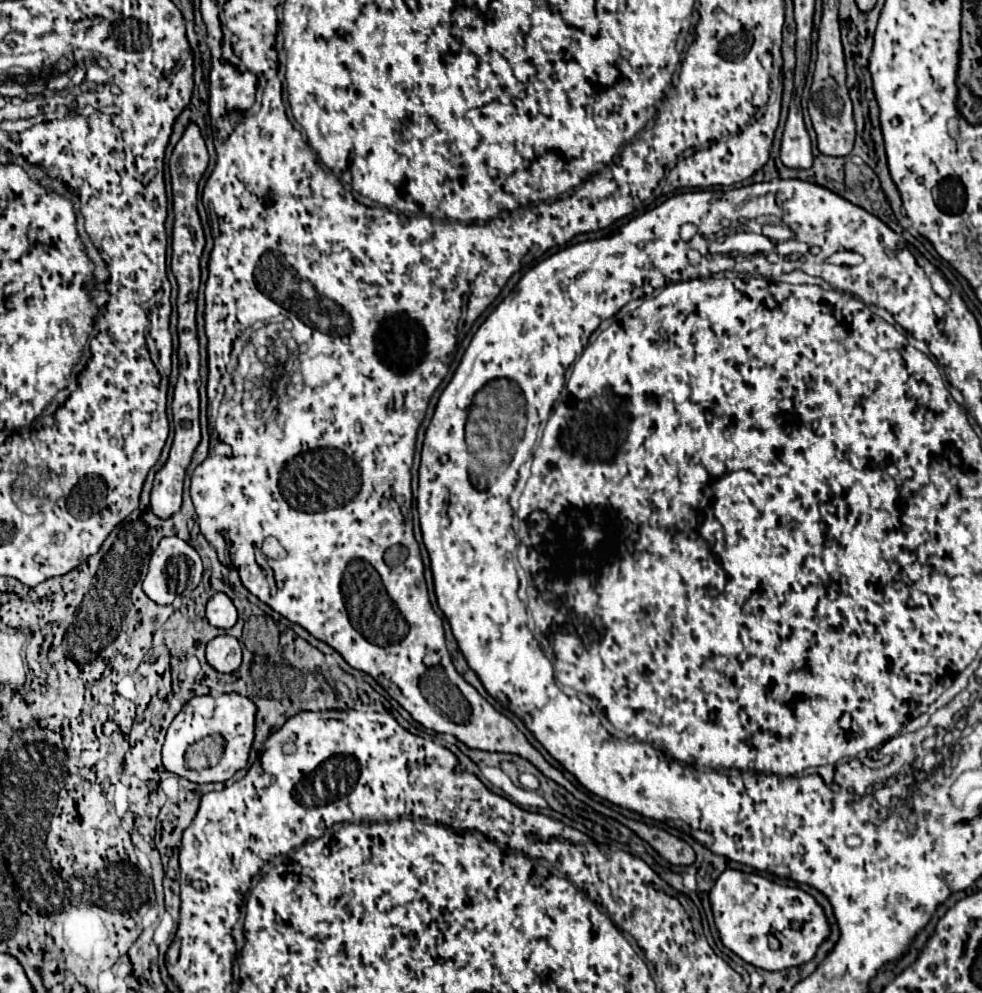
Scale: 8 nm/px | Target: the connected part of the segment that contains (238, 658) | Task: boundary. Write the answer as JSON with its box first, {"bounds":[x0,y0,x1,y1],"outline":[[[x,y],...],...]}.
{"bounds":[206,635,242,673],"outline":[[[230,635],[214,637],[206,647],[206,661],[218,673],[234,673],[242,663],[242,649],[238,639]]]}

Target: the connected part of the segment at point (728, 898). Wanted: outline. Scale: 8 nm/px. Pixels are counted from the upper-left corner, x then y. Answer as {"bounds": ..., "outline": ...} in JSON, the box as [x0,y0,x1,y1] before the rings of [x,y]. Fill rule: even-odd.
{"bounds":[710,869,830,971],"outline":[[[726,869],[710,889],[710,903],[724,947],[758,969],[784,971],[800,967],[814,959],[818,947],[830,937],[830,923],[812,895],[800,887],[772,883],[756,873]],[[750,937],[756,937],[756,943]]]}

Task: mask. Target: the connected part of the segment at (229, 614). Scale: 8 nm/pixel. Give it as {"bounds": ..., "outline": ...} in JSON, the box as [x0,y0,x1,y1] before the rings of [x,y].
{"bounds":[206,593,238,629],"outline":[[[216,593],[208,601],[206,617],[208,617],[210,625],[214,625],[218,629],[232,629],[236,625],[236,621],[238,621],[236,607],[232,605],[232,601],[224,593]]]}

